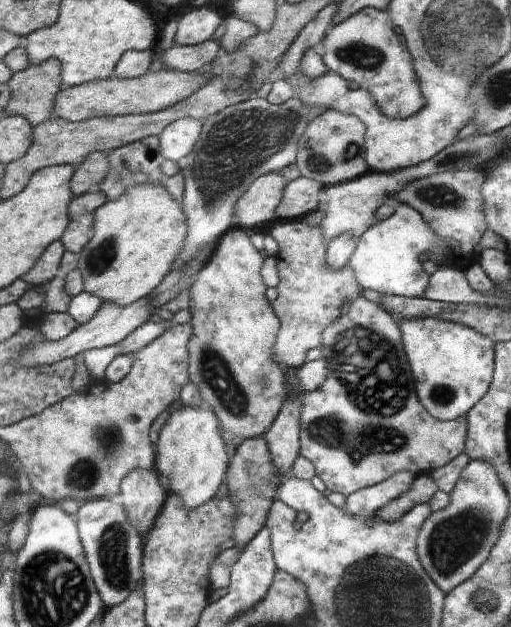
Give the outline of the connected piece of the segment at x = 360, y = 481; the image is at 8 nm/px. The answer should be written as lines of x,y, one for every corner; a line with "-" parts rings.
361,296
350,303
350,308
346,315
340,315
339,320
332,323
332,325
323,332
323,338
323,344
320,348
323,353
322,357
324,361
326,361
326,379
324,379
324,383
322,383
316,391
303,390
302,393
300,393
302,411
300,411
299,453
314,465
316,476
322,479
328,491
340,493
348,498
359,490
379,485
386,479
396,475
398,471
412,471
416,477
421,475
429,476
433,470
444,467
450,463
450,461
454,461
454,458
458,457
458,455
464,454
467,445
468,421
464,417
448,422
437,421
433,419
427,413
423,405
420,404
419,396
416,392
417,384
412,376
410,365
408,364
407,352
404,351
400,325
392,319
388,311
384,311
378,304
370,302

